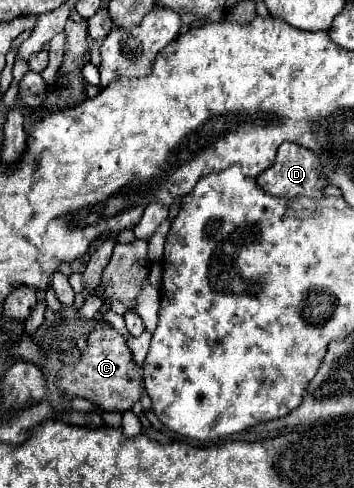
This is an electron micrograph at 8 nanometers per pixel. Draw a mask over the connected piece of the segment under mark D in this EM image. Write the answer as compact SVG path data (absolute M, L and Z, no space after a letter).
M285 142L279 146L279 152L277 152L273 166L267 168L261 176L257 176L255 182L259 188L269 192L271 196L281 196L281 198L289 198L289 200L297 198L297 196L321 198L323 188L329 184L325 180L325 176L321 176L317 156L313 152L309 152L309 148L301 148L299 144L291 144L291 142Z

